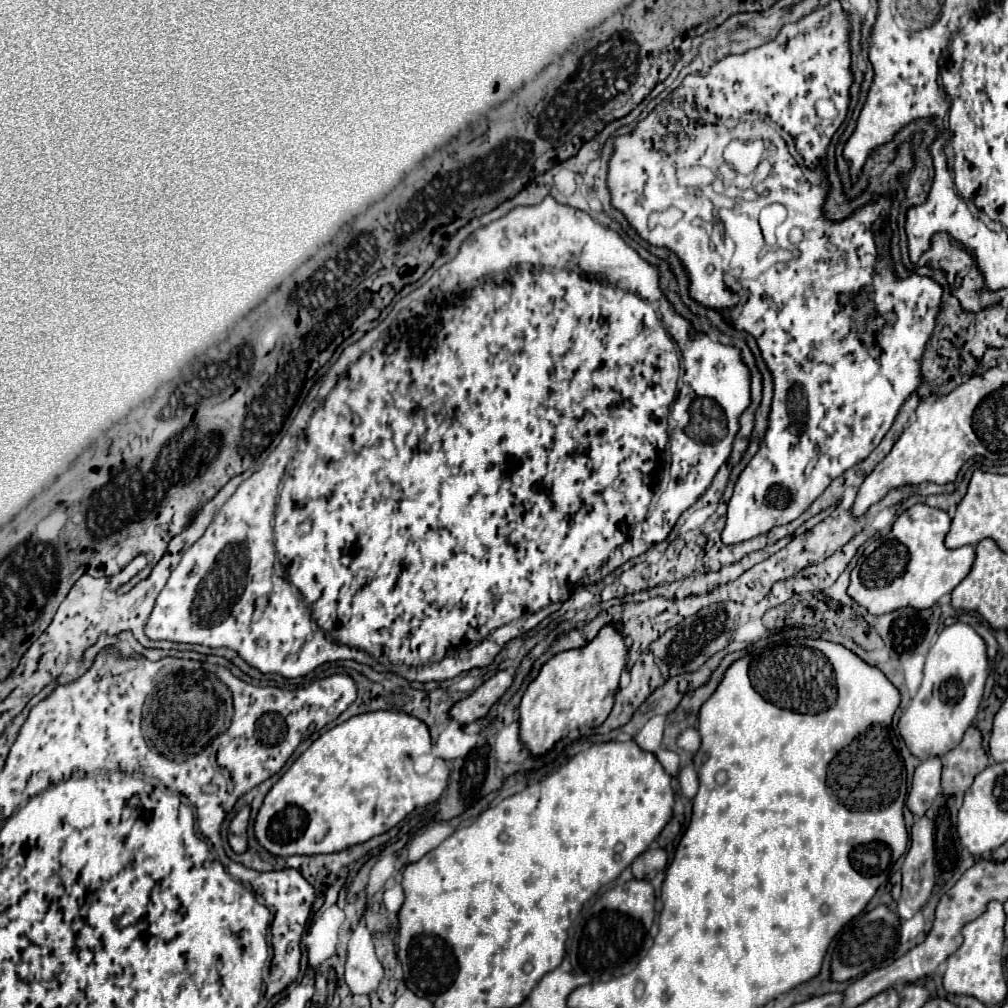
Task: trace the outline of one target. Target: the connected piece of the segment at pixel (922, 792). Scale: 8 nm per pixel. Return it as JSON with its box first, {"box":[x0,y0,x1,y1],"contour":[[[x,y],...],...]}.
{"box":[907,758,941,818],"contour":[[[927,758],[917,766],[913,774],[911,792],[907,796],[907,806],[911,814],[915,818],[925,816],[939,790],[941,790],[941,762],[939,758]]]}

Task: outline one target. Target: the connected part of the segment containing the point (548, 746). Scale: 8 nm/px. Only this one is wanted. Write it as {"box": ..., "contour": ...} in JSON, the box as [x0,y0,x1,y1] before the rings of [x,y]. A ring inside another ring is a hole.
{"box":[519,624,625,756],"contour":[[[607,624],[587,646],[557,654],[541,668],[519,704],[519,740],[531,756],[545,756],[571,730],[595,728],[605,722],[613,708],[625,656],[623,636]]]}

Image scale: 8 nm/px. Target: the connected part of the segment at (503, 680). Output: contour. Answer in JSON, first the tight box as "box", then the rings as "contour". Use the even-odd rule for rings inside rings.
{"box":[451,670,513,724],"contour":[[[507,670],[497,672],[483,686],[479,686],[471,696],[457,702],[451,708],[451,718],[457,720],[459,724],[471,724],[471,722],[483,718],[491,710],[491,706],[511,688],[511,684],[513,684],[511,672],[507,672]]]}

